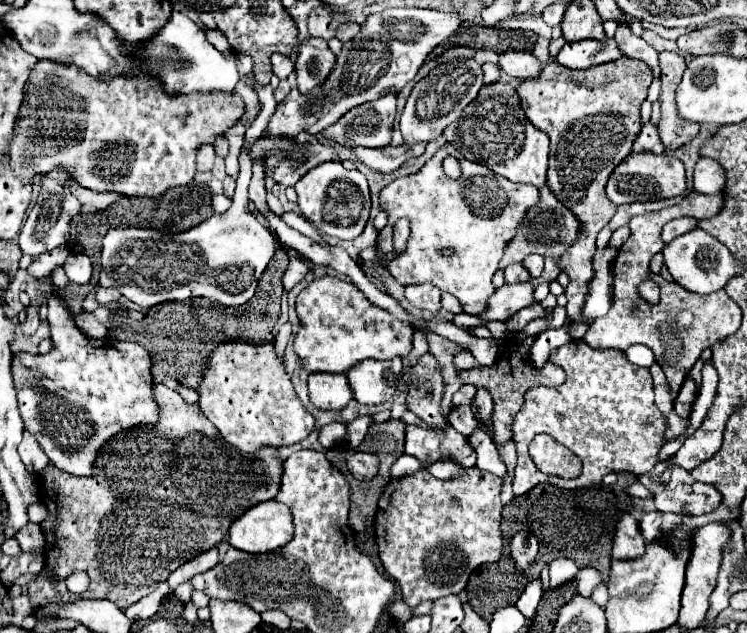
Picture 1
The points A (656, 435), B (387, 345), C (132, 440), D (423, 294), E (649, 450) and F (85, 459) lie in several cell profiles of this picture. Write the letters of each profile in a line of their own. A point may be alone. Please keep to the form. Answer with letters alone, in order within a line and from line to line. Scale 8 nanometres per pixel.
A E
B
C
D
F

